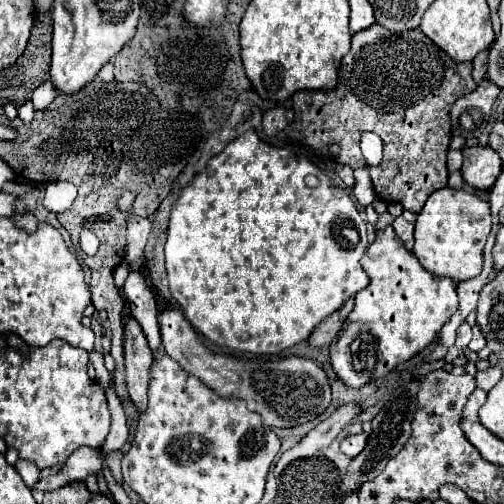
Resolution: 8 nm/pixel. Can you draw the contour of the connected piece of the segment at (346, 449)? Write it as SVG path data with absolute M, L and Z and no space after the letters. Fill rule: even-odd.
M367 434L347 436L347 438L341 440L341 452L347 454L349 458L353 458L353 456L357 456L365 448L365 440L367 440Z

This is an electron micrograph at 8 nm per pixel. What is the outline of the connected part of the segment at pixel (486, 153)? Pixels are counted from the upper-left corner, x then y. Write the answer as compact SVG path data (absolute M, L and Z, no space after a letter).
M471 146L463 150L463 180L479 190L489 190L501 174L501 158L489 146Z

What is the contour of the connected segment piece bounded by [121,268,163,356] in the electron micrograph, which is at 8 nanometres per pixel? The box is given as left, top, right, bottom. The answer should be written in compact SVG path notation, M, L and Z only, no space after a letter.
M135 268L127 276L121 288L121 296L129 304L133 318L141 324L147 336L149 348L153 350L155 356L161 356L163 348L161 348L161 334L159 334L159 324L157 324L157 302L155 302L155 294L151 286L147 284L139 268Z

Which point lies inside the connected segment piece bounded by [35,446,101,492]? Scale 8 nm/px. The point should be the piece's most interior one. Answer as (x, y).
(85, 461)

